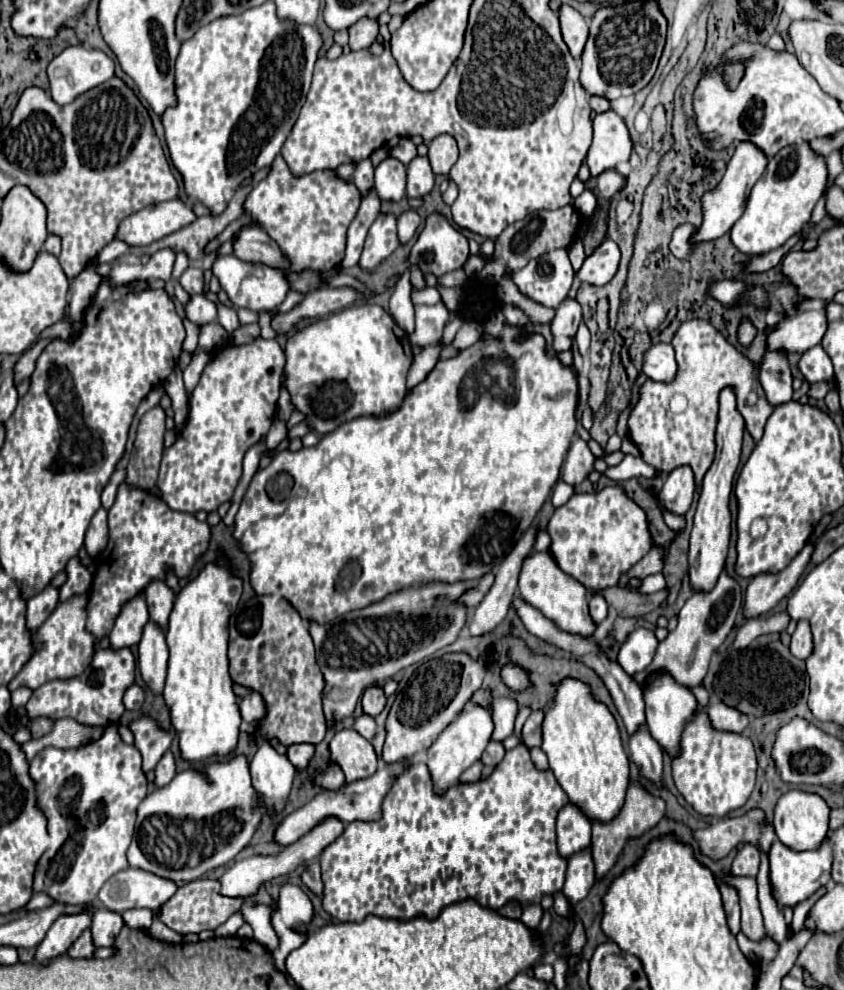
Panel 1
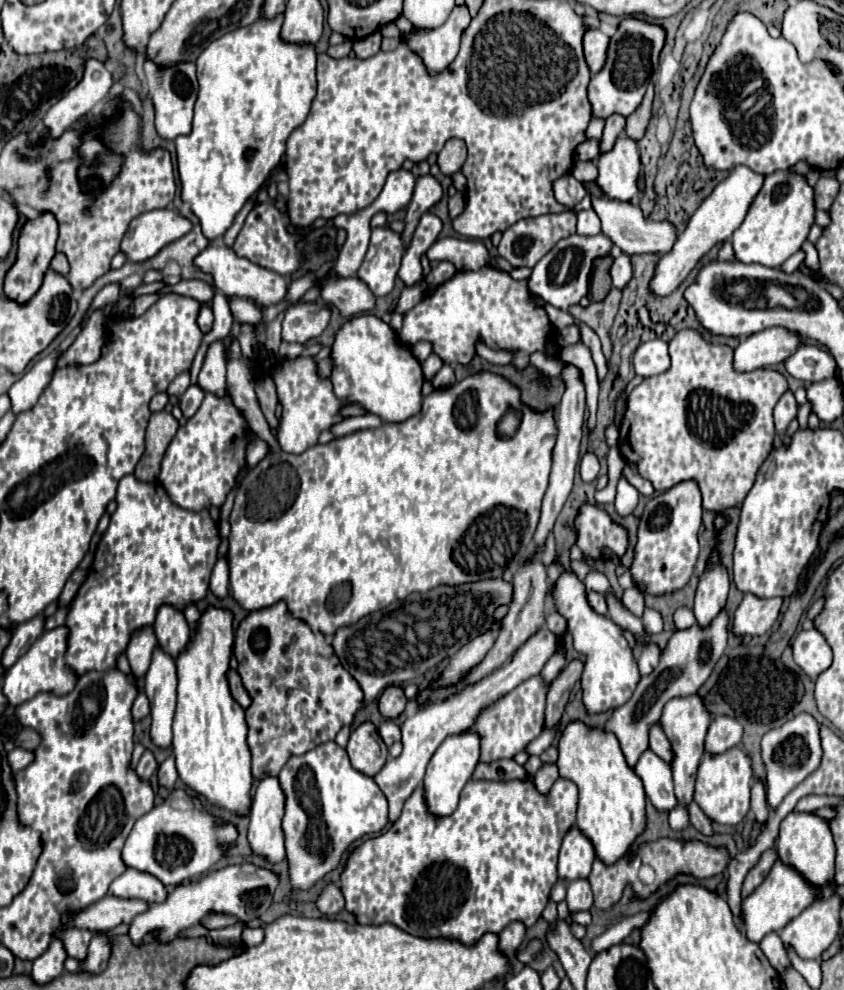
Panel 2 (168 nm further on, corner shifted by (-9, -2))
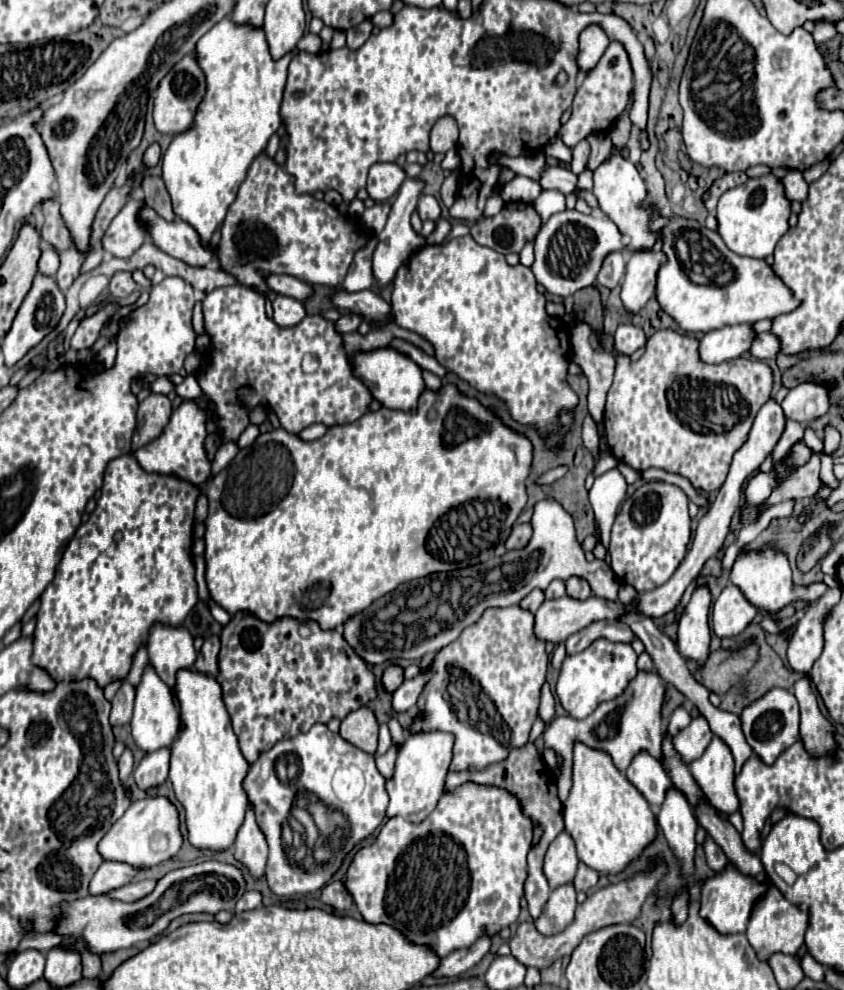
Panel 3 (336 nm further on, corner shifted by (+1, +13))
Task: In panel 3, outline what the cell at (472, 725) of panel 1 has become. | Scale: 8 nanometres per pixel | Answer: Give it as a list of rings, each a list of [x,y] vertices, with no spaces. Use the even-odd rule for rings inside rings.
[[[430,731],[430,733],[410,733],[400,747],[394,777],[386,781],[386,791],[390,795],[388,803],[388,817],[402,815],[414,823],[428,817],[436,805],[438,799],[444,793],[446,775],[450,769],[450,761],[454,755],[454,735],[442,733],[442,731]]]

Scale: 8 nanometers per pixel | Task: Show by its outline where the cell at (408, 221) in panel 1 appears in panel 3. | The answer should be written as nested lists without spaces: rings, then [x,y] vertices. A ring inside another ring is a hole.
[[[422,195],[420,201],[418,201],[418,215],[420,215],[422,221],[426,221],[426,219],[436,221],[440,217],[438,201],[432,195]]]

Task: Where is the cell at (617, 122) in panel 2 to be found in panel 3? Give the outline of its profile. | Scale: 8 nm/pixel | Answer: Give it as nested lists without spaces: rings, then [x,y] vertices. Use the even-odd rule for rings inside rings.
[[[594,131],[586,137],[586,141],[590,143],[590,157],[588,157],[588,163],[586,163],[586,169],[588,171],[594,171],[602,161],[608,159],[610,155],[610,147],[612,147],[612,141],[610,141],[610,135],[608,133],[600,133],[600,131]]]

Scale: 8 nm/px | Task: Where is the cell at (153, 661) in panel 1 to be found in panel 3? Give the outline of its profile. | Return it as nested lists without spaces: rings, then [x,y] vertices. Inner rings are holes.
[[[148,663],[144,673],[142,673],[142,681],[136,685],[136,705],[134,705],[134,717],[130,721],[132,727],[132,737],[136,741],[136,745],[140,749],[144,749],[146,753],[156,751],[160,747],[170,747],[172,739],[178,733],[180,721],[178,721],[178,709],[172,701],[172,691],[170,687],[158,677],[158,673],[154,673],[154,667]]]

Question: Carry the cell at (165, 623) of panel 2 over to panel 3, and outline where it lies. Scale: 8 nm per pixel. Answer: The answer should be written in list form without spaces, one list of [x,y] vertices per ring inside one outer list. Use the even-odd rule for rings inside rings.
[[[154,623],[148,633],[148,657],[160,679],[174,687],[176,671],[190,669],[196,659],[190,631],[184,625],[166,627]]]

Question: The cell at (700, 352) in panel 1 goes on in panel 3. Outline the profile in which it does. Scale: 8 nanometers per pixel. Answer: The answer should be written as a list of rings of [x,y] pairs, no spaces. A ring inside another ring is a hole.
[[[674,329],[656,331],[648,343],[646,351],[638,361],[620,355],[616,361],[614,383],[608,391],[608,417],[604,411],[604,431],[608,429],[608,447],[612,455],[644,471],[648,467],[658,467],[668,473],[686,477],[696,491],[712,493],[718,491],[730,471],[730,461],[734,453],[746,443],[750,425],[758,409],[770,399],[774,385],[774,375],[770,365],[758,359],[732,359],[718,365],[708,365],[698,357],[698,339]]]

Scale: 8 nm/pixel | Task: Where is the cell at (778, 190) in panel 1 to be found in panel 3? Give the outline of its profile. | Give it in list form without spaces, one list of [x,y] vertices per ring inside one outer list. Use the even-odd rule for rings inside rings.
[[[766,173],[762,177],[748,179],[746,183],[734,189],[728,189],[718,199],[716,215],[718,215],[718,233],[728,245],[728,249],[732,249],[738,255],[764,259],[774,251],[780,237],[788,231],[790,201],[786,199],[784,183],[776,175]]]

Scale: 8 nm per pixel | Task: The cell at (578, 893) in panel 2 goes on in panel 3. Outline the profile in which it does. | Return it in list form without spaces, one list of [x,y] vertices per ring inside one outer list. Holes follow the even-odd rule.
[[[560,885],[550,893],[550,899],[544,909],[544,919],[534,921],[536,929],[544,935],[560,933],[572,919],[576,909],[576,889],[574,885]]]

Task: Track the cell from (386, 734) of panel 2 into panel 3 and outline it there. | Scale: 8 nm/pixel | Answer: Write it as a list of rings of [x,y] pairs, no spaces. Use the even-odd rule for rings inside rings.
[[[390,717],[388,727],[390,727],[390,733],[392,733],[392,741],[394,741],[396,745],[402,745],[402,743],[404,743],[404,729],[402,729],[402,725],[396,721],[396,717]]]

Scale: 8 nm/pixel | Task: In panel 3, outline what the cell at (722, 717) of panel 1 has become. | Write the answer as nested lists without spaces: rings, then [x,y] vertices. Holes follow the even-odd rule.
[[[700,715],[700,717],[692,719],[692,723],[686,729],[682,729],[672,741],[674,741],[674,749],[682,755],[682,759],[686,763],[690,763],[704,753],[704,749],[712,741],[712,737],[714,735],[710,733],[710,725],[708,725],[706,717]]]

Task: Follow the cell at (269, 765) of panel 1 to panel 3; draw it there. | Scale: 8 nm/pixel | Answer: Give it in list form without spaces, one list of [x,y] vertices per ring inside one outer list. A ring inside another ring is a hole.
[[[248,805],[246,817],[242,827],[238,829],[238,837],[234,843],[236,859],[242,861],[254,877],[260,877],[266,867],[268,857],[268,845],[262,829],[258,829],[258,823],[254,821],[254,807]]]

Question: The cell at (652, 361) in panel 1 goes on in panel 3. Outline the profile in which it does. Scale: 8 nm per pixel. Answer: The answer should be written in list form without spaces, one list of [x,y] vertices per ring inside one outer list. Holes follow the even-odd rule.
[[[620,325],[614,335],[614,345],[616,345],[618,353],[632,355],[634,351],[638,351],[640,347],[646,345],[646,335],[636,325]]]

